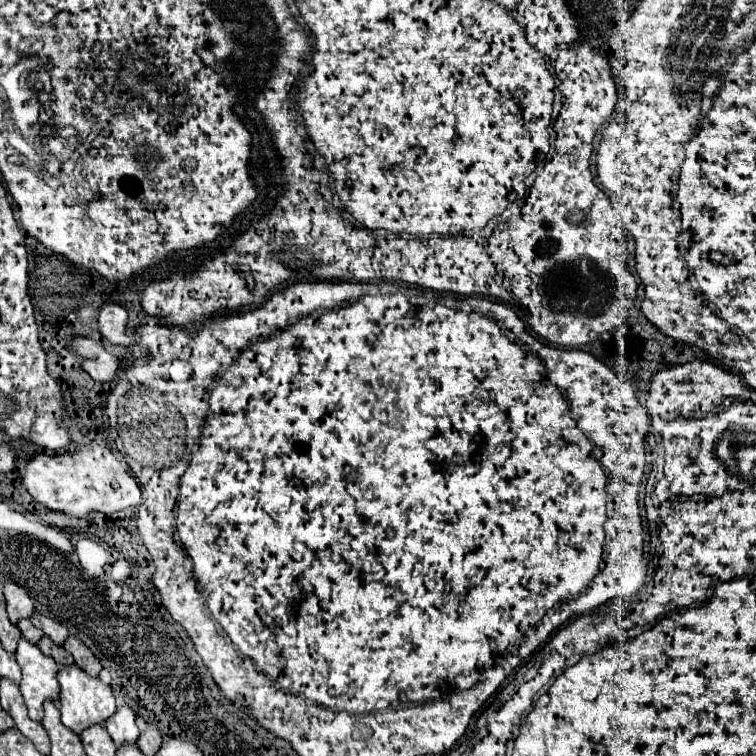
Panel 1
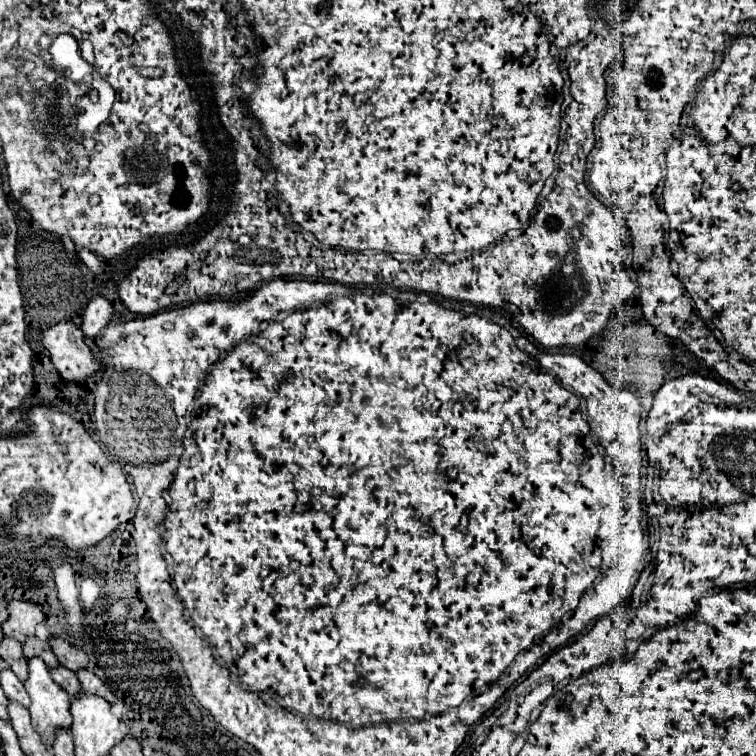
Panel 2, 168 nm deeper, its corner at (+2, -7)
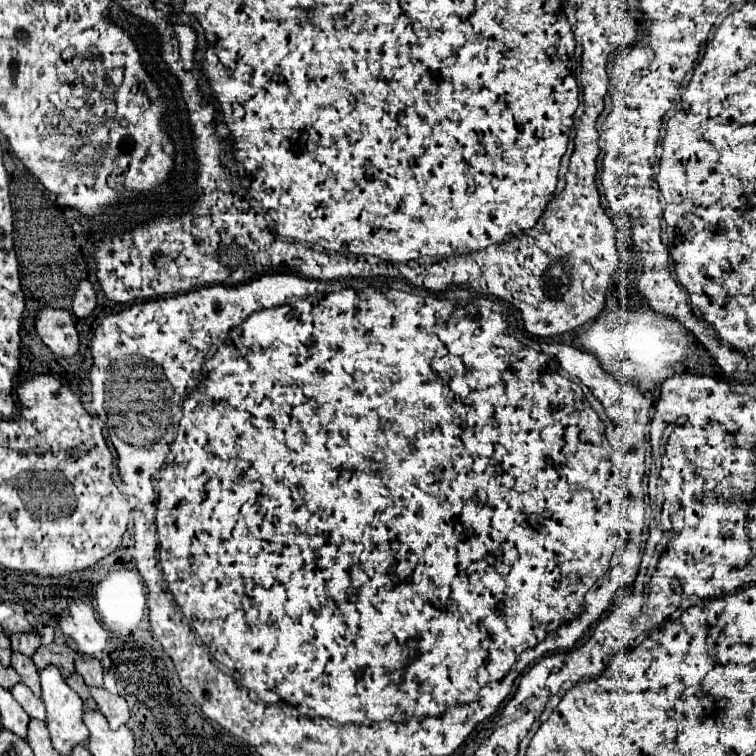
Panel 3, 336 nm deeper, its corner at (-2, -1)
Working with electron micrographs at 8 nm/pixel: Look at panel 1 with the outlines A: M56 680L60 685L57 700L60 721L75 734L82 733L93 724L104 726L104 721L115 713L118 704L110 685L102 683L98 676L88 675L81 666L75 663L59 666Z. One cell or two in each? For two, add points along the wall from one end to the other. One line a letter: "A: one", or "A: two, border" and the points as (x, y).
A: one

